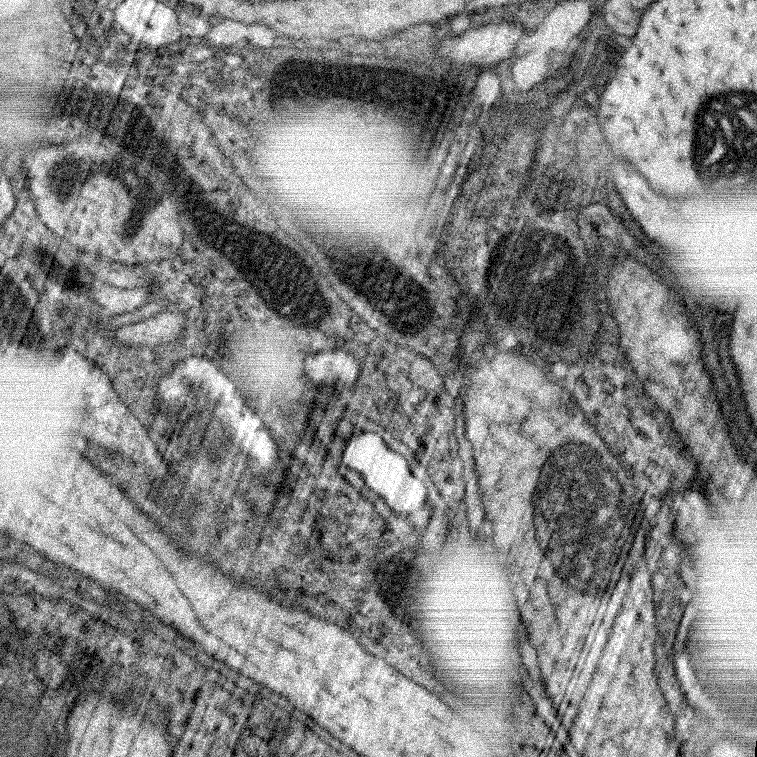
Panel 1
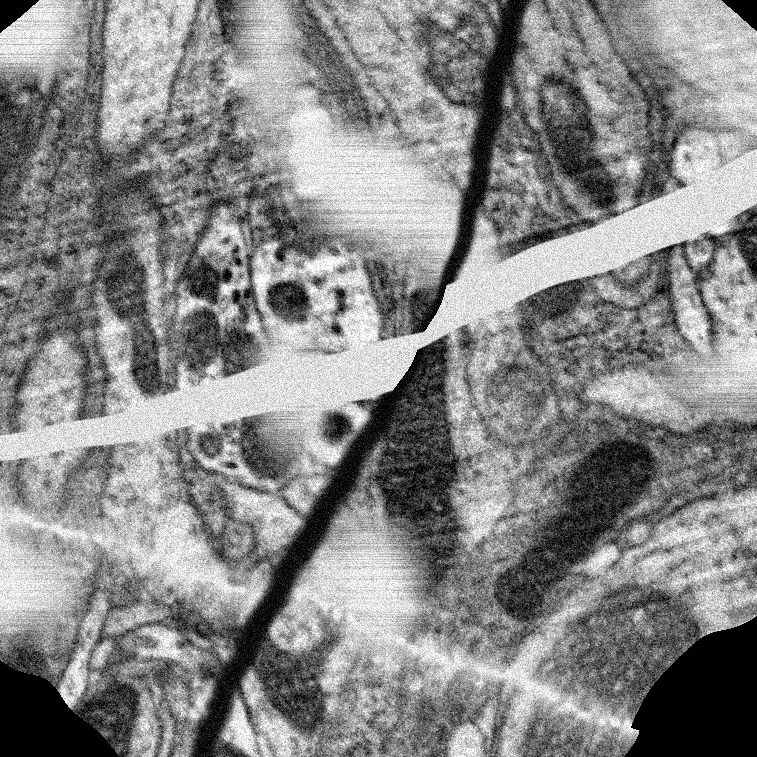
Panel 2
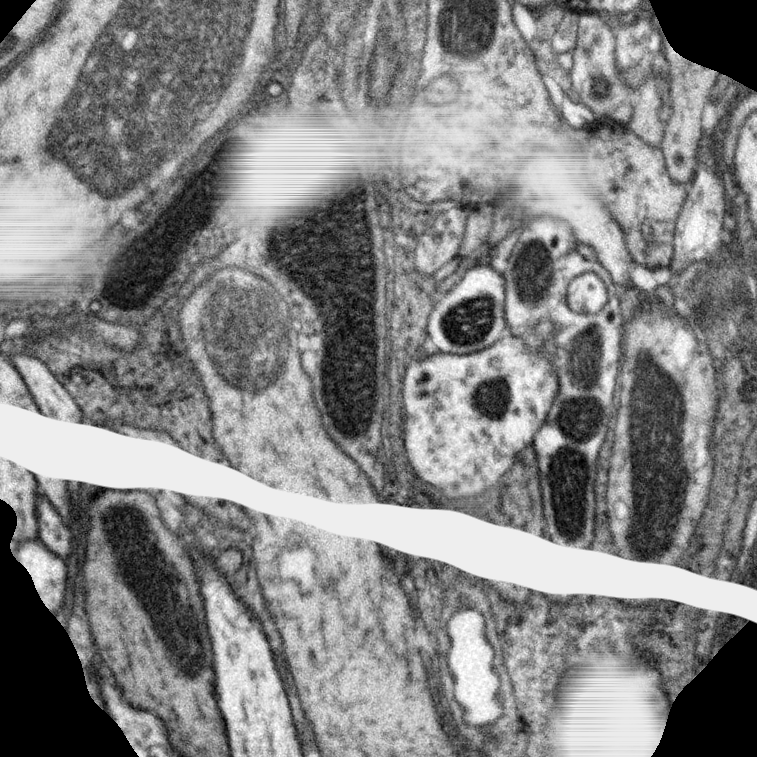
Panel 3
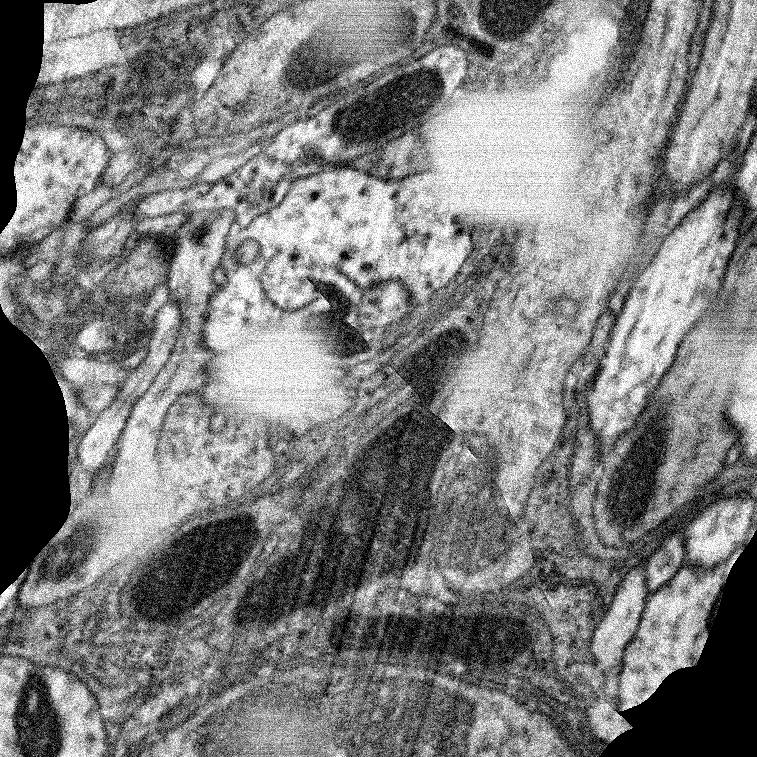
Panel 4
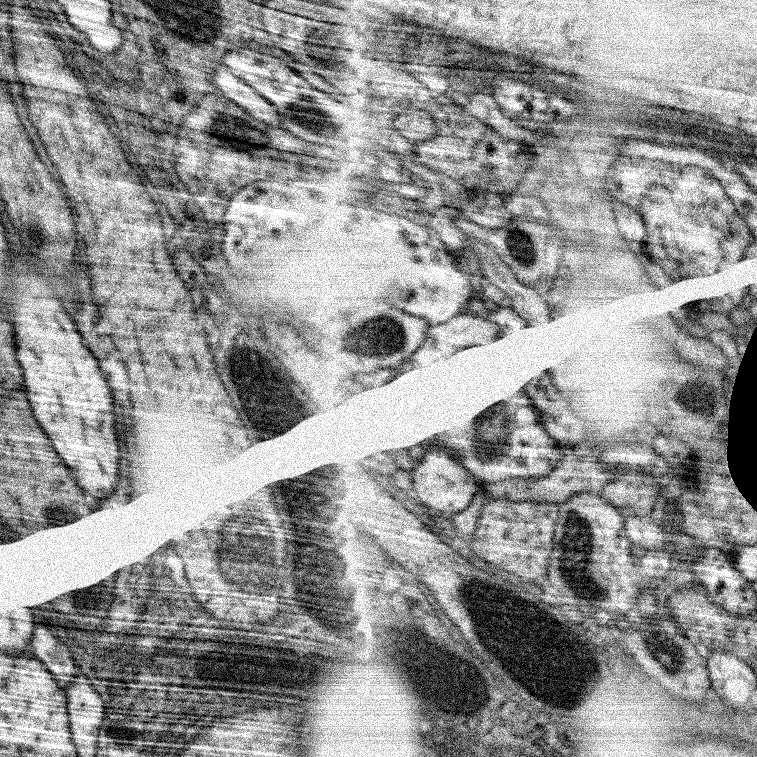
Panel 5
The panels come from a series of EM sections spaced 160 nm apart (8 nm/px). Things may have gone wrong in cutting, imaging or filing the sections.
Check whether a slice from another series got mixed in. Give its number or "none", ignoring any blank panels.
none

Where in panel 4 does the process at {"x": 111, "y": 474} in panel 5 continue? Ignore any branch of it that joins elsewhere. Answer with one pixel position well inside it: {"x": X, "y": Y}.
{"x": 671, "y": 295}

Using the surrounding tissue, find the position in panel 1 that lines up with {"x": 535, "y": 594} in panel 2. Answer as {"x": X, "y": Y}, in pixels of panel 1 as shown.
{"x": 310, "y": 60}

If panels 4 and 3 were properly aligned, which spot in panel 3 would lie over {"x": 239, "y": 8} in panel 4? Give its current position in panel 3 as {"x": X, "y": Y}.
{"x": 746, "y": 450}

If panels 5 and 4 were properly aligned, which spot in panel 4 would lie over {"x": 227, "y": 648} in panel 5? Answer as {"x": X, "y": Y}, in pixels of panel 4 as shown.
{"x": 488, "y": 628}

